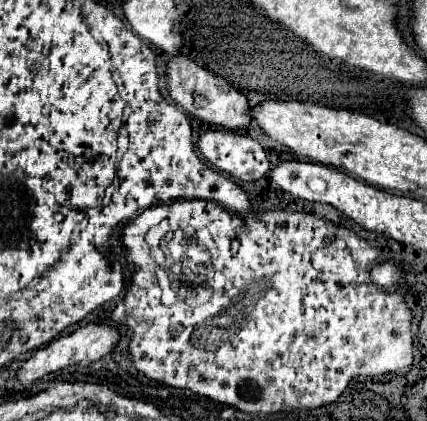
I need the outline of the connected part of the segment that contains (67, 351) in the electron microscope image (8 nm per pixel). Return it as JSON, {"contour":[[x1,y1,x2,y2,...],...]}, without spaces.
{"contour":[[90,322,78,330,74,330,72,334,66,334,66,336,60,336,56,340,52,340,46,348,40,348,36,354,32,354,24,366,20,368,18,372,18,380,20,382,28,382,28,380,36,380,36,378,42,378,44,374,50,374,50,372,56,372,56,370,62,370,66,366,72,366,76,362,82,362,82,360,100,360,102,356,110,354,112,348,120,342,120,332,116,326,112,324,96,324,96,322]]}

